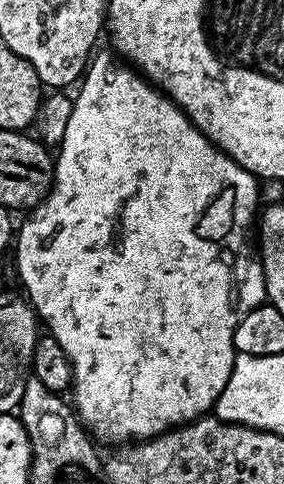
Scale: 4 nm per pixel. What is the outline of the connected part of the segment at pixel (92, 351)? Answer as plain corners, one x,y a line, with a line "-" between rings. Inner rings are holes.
98,51
91,56
77,89
78,98
62,129
62,146
58,153
56,149
54,185
33,210
30,216
34,217
28,218
23,225
21,222
16,233
18,277
26,288
25,296
34,306
41,324
50,328
47,329
49,336
54,337
56,343
64,347
64,355
68,355
70,370
74,373
72,405
78,420
95,438
118,441
114,443
130,443
135,439
158,437
169,429
177,429
180,425
207,416
213,410
216,399
220,399
220,391
224,391
228,375
232,375
236,356
234,329
238,320
267,300
262,263
255,242
250,242
249,229
250,224
255,224
260,209
260,181
253,173
240,167
240,163
233,161
223,149
214,146
191,123
176,102
161,89
151,85
141,73
123,64
113,52

